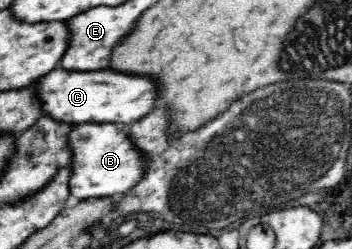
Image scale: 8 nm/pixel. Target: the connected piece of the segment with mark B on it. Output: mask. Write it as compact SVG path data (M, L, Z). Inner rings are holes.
M115 123L76 125L68 141L73 153L70 194L79 200L123 196L137 186L149 170L149 157Z

